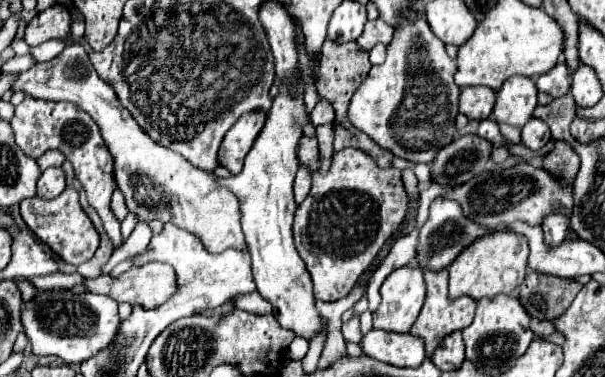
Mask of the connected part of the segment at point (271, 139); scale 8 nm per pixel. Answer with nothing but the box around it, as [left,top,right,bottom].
[218,83,322,341]

